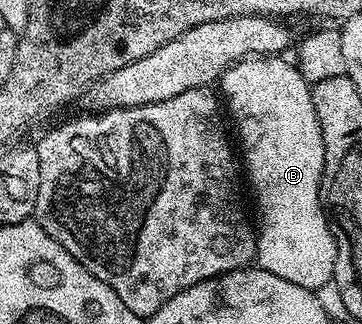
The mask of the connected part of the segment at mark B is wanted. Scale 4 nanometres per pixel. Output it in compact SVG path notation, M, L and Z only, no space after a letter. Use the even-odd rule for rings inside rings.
M252 56L234 62L223 73L222 97L226 109L228 106L235 117L235 130L243 141L241 162L259 209L255 235L258 269L317 292L334 279L337 264L335 233L319 197L325 144L313 108L311 86L301 76L298 65L290 66L285 59Z

